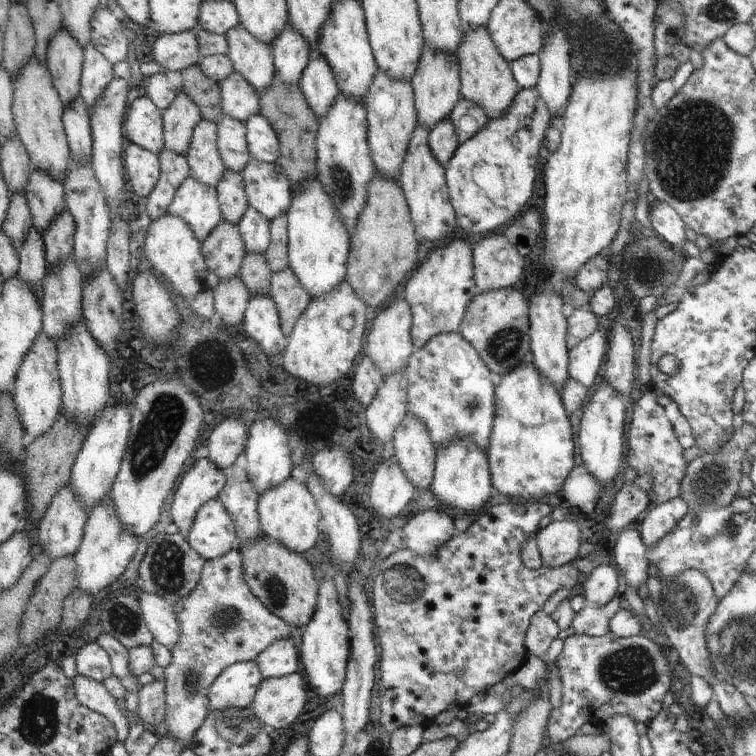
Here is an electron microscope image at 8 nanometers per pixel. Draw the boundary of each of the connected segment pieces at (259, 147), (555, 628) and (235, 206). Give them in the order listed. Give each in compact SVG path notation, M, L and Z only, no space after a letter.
M259 112L245 124L252 156L266 163L278 163L281 156L280 137L269 120Z
M543 610L537 612L526 635L526 646L530 655L543 657L545 652L551 648L553 640L563 637L562 633L557 621L553 620L550 614Z
M228 169L216 189L225 220L239 224L250 207L244 176Z

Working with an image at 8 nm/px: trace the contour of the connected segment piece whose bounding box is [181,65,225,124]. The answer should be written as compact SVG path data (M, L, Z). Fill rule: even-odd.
M199 65L186 68L181 76L181 88L196 101L203 118L218 124L225 113L220 83L203 72Z

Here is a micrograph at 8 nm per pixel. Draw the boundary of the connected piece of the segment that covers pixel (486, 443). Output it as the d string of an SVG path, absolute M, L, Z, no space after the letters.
M460 331L434 336L423 348L416 348L411 358L408 360L406 373L409 379L408 410L414 415L417 415L419 421L425 422L437 449L452 443L455 439L471 438L483 450L488 452L491 444L493 427L496 422L496 377L492 370L489 370L488 364L481 358L480 352L477 352L477 349L460 333Z

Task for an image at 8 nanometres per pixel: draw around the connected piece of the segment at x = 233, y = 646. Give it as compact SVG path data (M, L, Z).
M235 548L219 559L208 560L202 570L197 588L188 597L173 605L173 610L180 623L181 639L171 650L172 663L164 670L166 682L166 720L167 733L178 739L184 750L204 727L210 712L210 689L219 676L241 661L255 661L265 650L279 640L290 639L292 626L285 620L272 614L251 590L244 577L244 560Z

